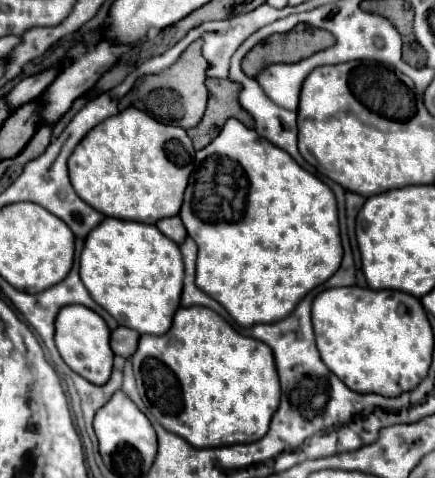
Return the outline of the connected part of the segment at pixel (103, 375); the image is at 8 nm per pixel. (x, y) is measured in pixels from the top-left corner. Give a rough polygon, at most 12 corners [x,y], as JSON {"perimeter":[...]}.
{"perimeter":[[63,307],[55,343],[63,361],[95,385],[115,355],[105,319]]}

